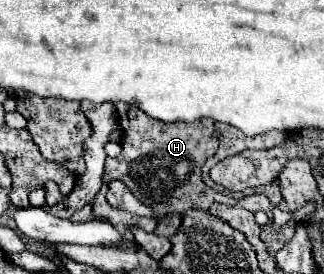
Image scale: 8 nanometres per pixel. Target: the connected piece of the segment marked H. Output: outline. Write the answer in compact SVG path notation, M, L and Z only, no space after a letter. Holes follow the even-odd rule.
M121 104L121 106L123 108L119 108L119 124L125 130L125 138L121 142L123 152L121 152L119 158L107 158L105 160L103 186L93 200L93 212L97 216L107 218L113 226L117 226L117 230L121 230L121 234L125 234L125 246L135 244L133 236L129 232L129 226L139 226L145 232L153 232L159 216L167 216L171 212L183 214L191 208L209 210L209 206L213 202L243 206L251 212L263 210L263 212L271 214L273 204L263 194L245 196L241 200L229 200L225 194L215 192L213 188L209 188L201 180L201 166L205 164L207 158L211 158L217 152L217 146L219 146L211 118L201 118L201 120L195 120L195 122L181 122L179 120L179 122L167 124L167 122L149 118L137 106L125 106L125 104ZM113 178L123 180L127 184L127 188L155 188L155 216L151 216L151 218L133 216L131 212L121 212L121 210L115 210L113 206L109 206L107 200L105 200L105 190L107 190L107 182L113 180Z

